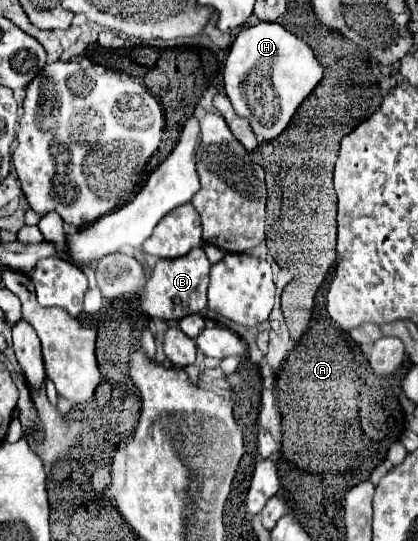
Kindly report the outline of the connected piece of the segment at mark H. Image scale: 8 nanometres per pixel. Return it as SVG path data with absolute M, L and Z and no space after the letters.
M260 22L240 30L224 68L224 90L236 112L252 124L258 140L276 138L320 80L322 66L312 48L274 22Z

